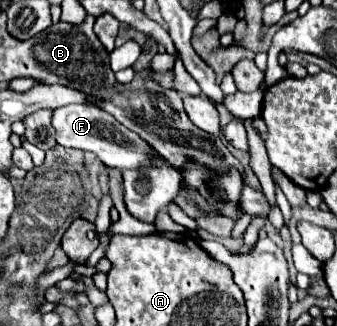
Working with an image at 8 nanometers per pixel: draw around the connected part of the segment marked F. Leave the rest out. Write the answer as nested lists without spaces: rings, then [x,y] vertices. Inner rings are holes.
[[[66,105],[66,107],[58,107],[54,111],[52,117],[52,125],[56,129],[56,141],[64,147],[76,147],[82,151],[92,151],[106,167],[118,167],[118,169],[142,169],[142,165],[150,165],[150,149],[154,149],[152,145],[148,145],[146,141],[142,141],[142,137],[138,137],[136,133],[130,133],[130,129],[126,129],[124,125],[120,125],[118,121],[114,121],[112,115],[108,115],[106,111],[92,107],[92,105]],[[120,131],[124,135],[124,145],[116,145],[112,141],[112,133]]]

